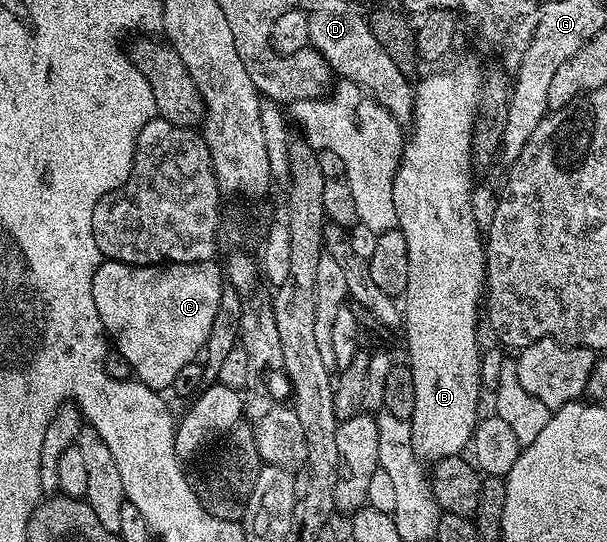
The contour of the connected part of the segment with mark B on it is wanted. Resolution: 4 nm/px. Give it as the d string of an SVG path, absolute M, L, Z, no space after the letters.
M462 59L455 65L451 71L438 71L435 75L430 75L422 84L416 87L414 92L414 113L413 120L409 124L408 134L404 139L404 146L402 148L402 159L398 163L396 169L396 177L394 178L394 184L392 185L392 205L394 206L394 218L396 220L397 230L404 233L404 241L408 241L408 285L404 292L404 300L406 299L406 305L404 303L404 334L406 333L406 351L410 354L408 359L408 366L411 369L412 379L415 381L415 411L412 413L408 420L410 428L412 429L412 445L414 446L414 452L418 454L419 459L423 461L437 461L444 457L452 457L453 455L462 455L463 452L469 448L470 441L474 437L474 427L477 425L480 412L478 412L478 394L482 391L482 355L478 352L478 311L480 315L480 304L484 299L484 288L486 286L486 249L484 246L484 235L480 230L478 231L478 219L474 216L474 203L470 200L470 190L474 187L474 174L476 174L476 168L474 166L474 158L472 157L472 133L474 132L474 118L476 117L476 109L478 108L478 98L480 97L480 85L482 84L482 76L484 74L483 68L478 68L478 63L474 59Z

